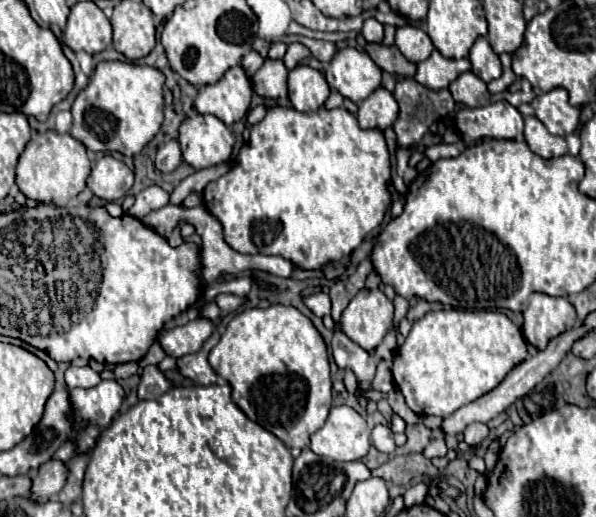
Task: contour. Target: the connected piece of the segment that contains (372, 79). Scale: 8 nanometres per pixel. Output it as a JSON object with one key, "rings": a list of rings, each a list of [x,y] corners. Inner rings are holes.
{"rings":[[[344,47],[330,61],[330,67],[326,69],[326,81],[344,97],[360,103],[380,87],[380,73],[380,67],[366,51]]]}

